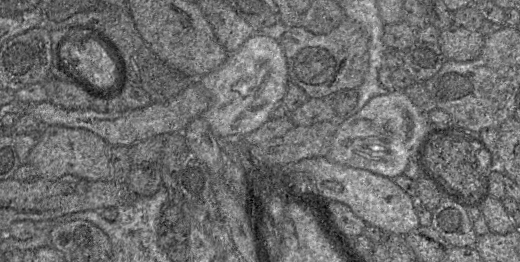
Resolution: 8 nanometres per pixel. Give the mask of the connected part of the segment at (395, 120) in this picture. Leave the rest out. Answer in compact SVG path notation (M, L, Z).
M396 88L371 98L356 113L337 120L337 123L331 148L325 157L335 163L368 170L391 179L404 174L429 128L427 113L418 108L404 90Z

